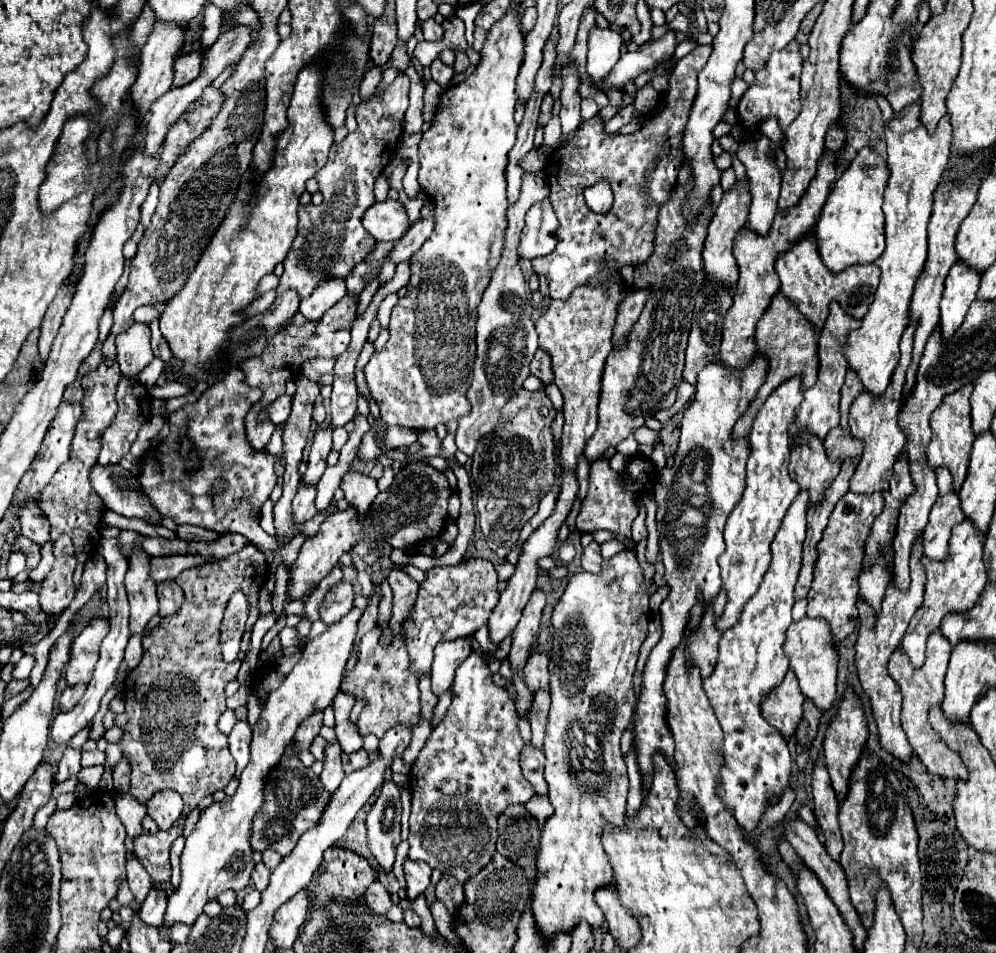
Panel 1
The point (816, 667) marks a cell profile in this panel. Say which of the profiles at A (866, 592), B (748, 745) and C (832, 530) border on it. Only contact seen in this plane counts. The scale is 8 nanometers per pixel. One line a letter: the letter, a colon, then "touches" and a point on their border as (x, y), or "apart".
A: apart
B: touches (784, 649)
C: touches (828, 624)

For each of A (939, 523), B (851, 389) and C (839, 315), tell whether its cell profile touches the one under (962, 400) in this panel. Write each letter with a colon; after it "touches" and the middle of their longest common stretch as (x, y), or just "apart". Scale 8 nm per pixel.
A: touches (951, 475)
B: apart
C: apart

